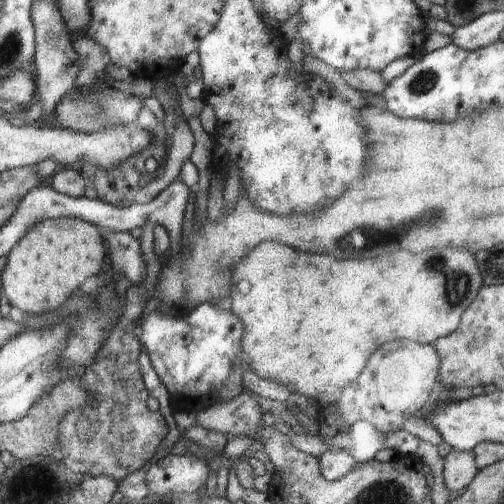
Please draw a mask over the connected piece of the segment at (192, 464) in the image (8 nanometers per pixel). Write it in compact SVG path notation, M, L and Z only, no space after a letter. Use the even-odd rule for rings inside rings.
M167 455L154 463L146 473L149 492L158 497L187 495L206 483L212 467L193 455Z

